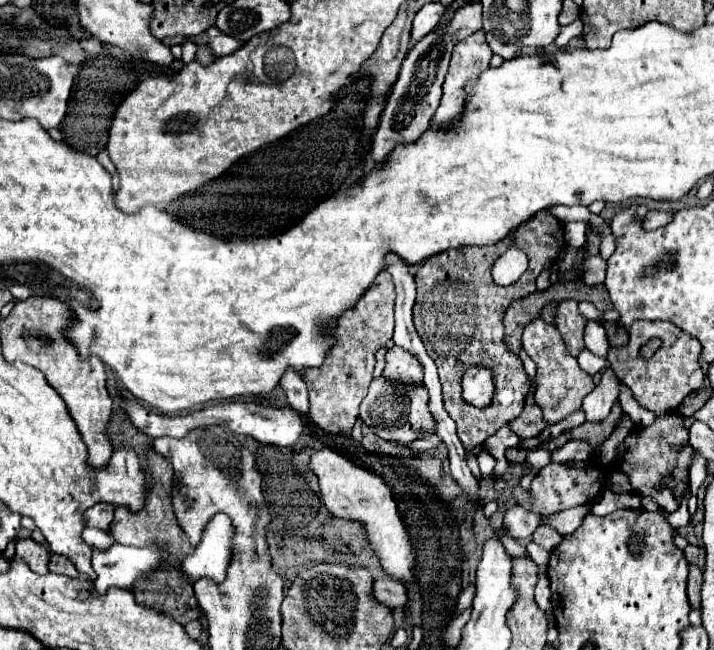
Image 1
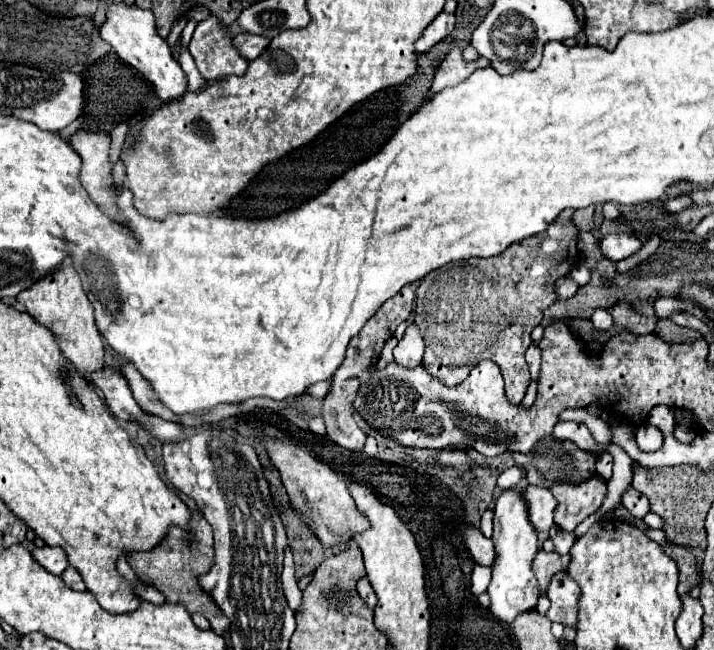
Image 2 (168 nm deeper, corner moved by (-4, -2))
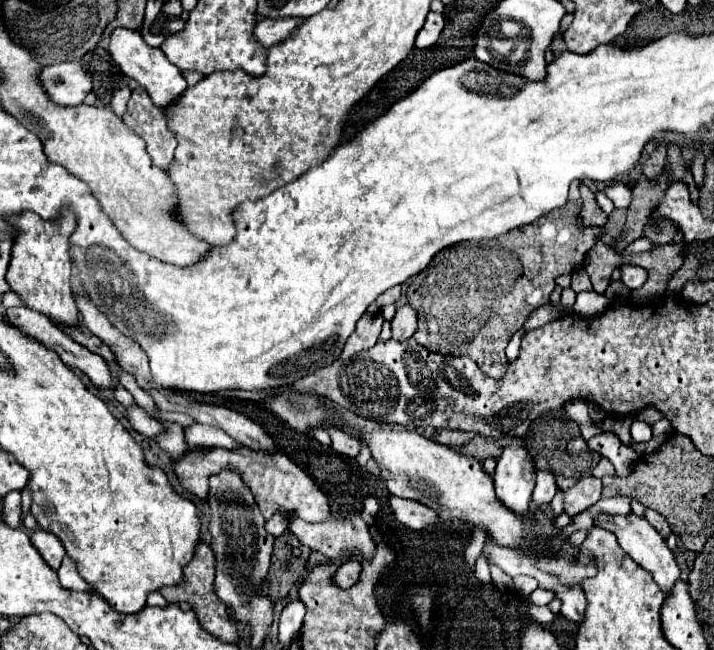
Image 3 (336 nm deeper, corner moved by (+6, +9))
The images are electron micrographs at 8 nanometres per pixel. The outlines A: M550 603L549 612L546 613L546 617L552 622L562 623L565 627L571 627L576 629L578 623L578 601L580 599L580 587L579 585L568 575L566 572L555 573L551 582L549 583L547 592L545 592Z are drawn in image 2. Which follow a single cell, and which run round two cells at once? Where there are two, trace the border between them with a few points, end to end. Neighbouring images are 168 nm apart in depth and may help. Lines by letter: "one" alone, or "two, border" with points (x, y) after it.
A: one

